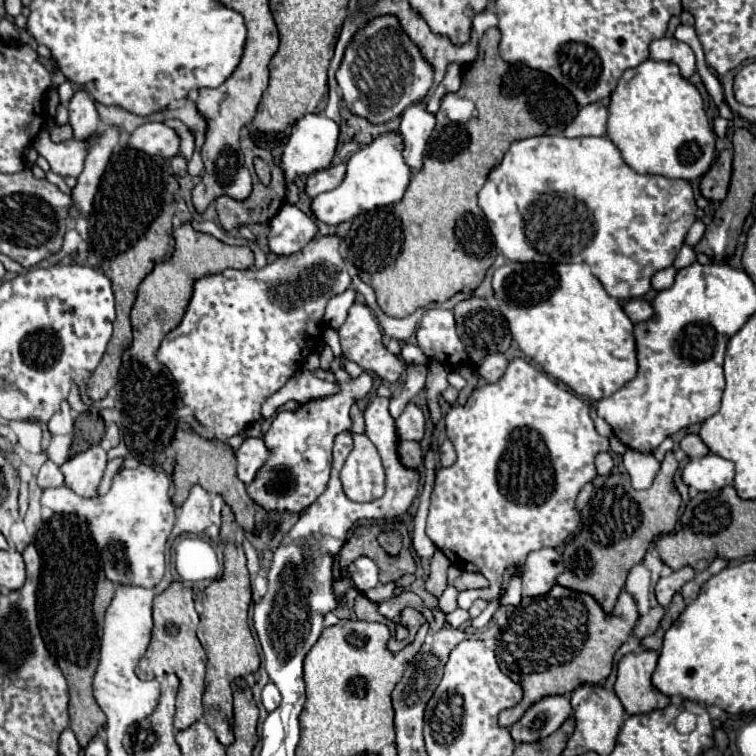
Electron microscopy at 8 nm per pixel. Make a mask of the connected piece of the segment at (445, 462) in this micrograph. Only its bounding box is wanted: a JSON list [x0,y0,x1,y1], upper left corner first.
[439,439,455,467]

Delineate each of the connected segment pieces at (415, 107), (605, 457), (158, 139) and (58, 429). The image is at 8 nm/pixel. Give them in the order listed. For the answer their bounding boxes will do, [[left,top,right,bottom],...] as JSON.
[[399,101,435,171],[595,453,613,475],[129,123,179,157],[47,401,73,435]]

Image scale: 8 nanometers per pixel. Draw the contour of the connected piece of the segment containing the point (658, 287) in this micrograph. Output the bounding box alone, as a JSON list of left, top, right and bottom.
[651,267,677,291]

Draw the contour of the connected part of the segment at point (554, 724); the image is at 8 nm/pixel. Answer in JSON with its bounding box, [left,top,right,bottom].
[511,695,573,743]

